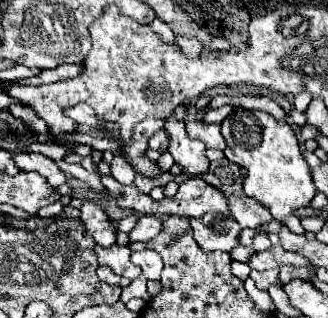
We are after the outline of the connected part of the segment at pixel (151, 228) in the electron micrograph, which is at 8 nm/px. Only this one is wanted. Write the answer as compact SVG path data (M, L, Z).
M140 216L136 226L128 232L128 238L130 238L130 242L148 242L160 232L160 226L162 226L160 218L156 218L156 216Z

